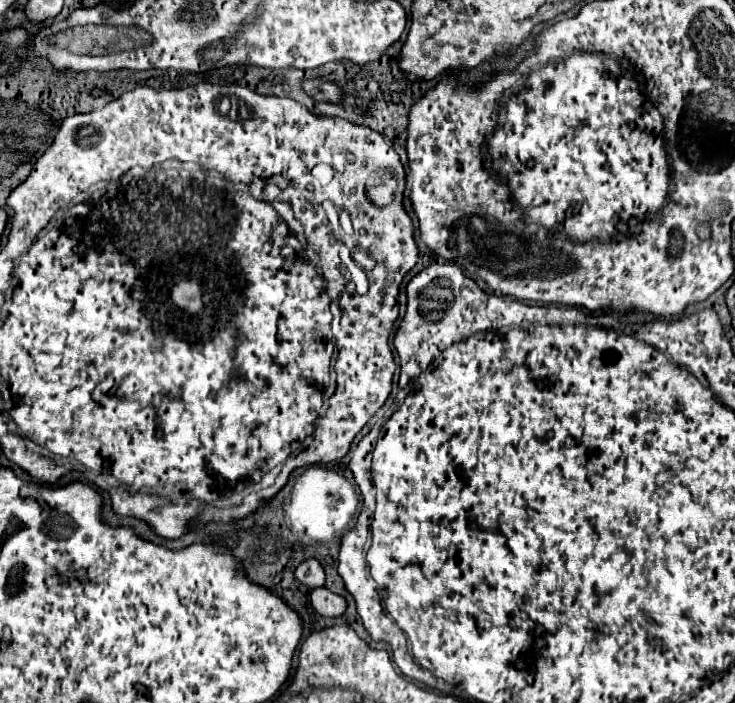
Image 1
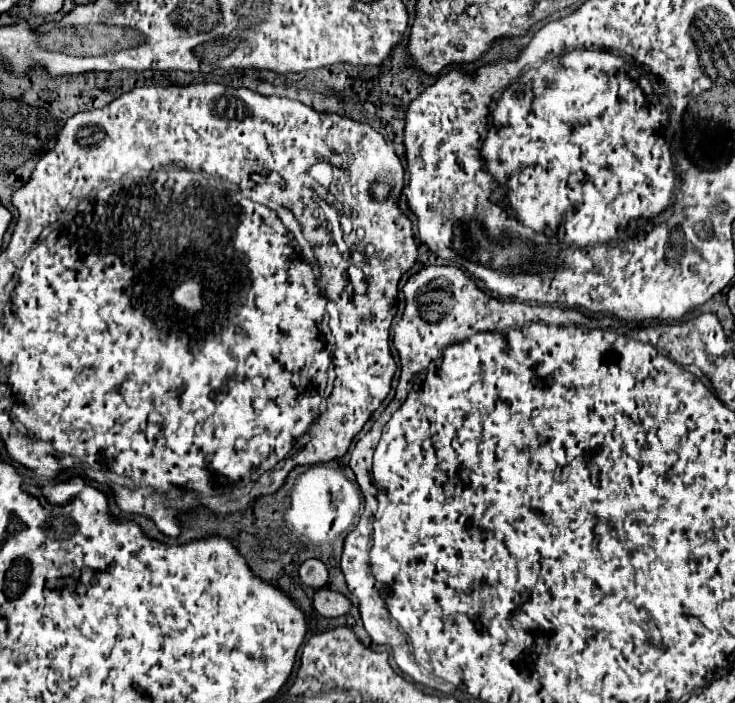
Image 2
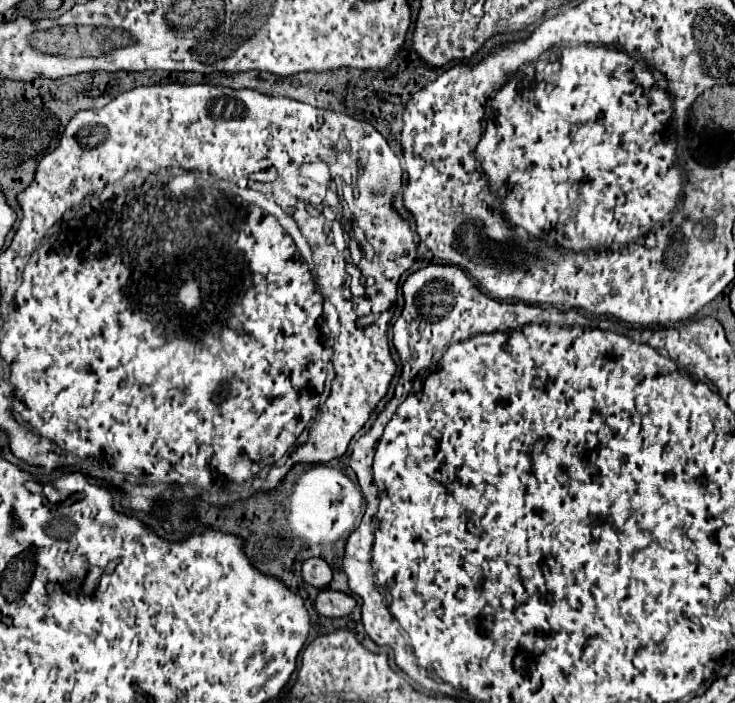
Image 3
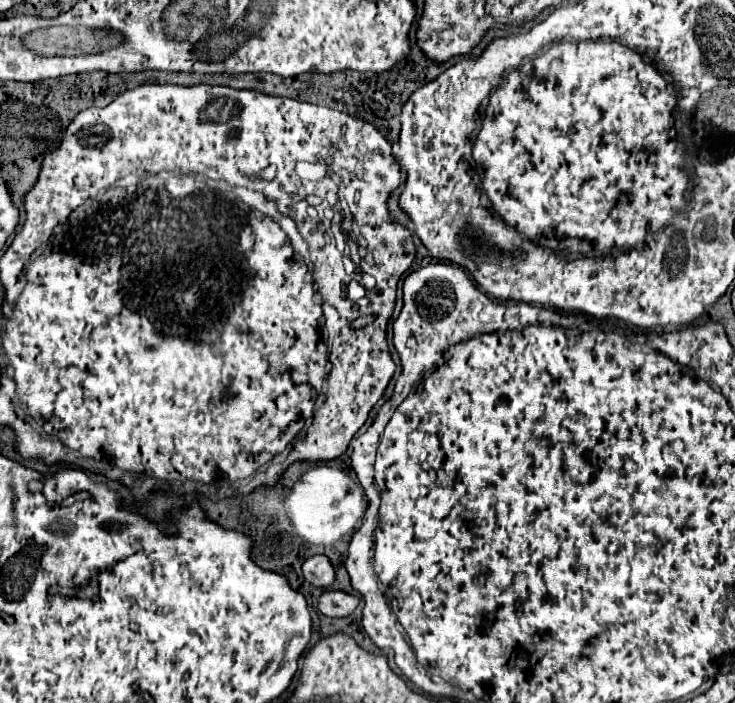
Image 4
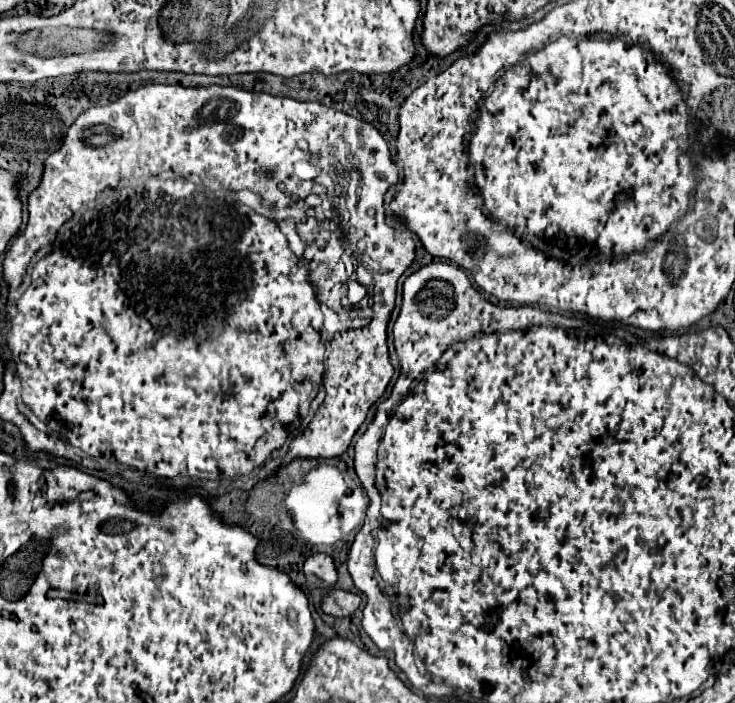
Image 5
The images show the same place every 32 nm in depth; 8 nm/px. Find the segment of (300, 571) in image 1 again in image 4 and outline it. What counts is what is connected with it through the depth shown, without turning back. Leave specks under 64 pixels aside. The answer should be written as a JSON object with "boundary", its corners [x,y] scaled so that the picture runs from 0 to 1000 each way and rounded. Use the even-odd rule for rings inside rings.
{"boundary":[[[424,791],[411,802],[414,825],[430,836],[446,836],[454,828],[454,808],[444,791]]]}

